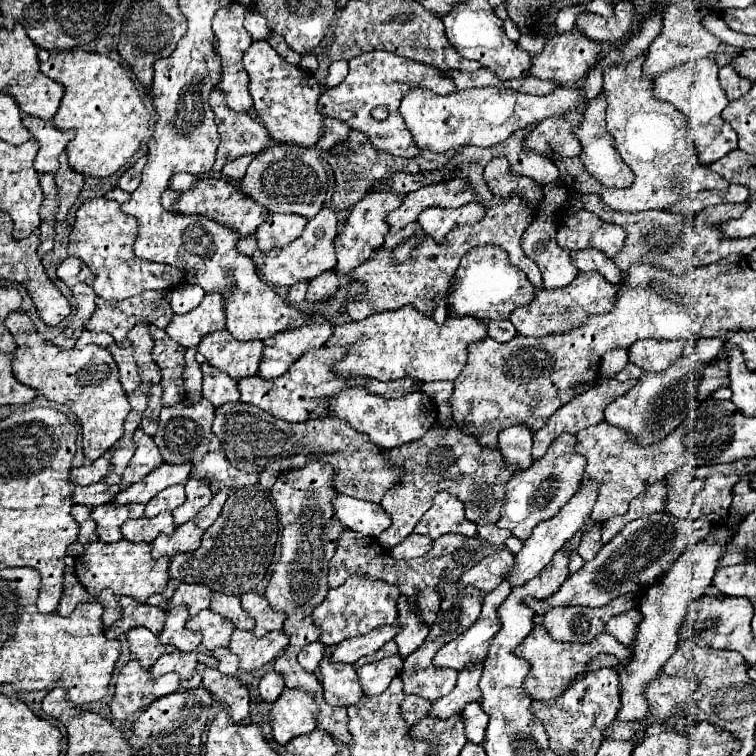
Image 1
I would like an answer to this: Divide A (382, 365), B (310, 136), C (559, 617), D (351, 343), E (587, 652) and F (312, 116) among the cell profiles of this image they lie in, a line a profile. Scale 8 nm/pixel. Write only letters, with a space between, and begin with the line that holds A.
A D
B F
C
E

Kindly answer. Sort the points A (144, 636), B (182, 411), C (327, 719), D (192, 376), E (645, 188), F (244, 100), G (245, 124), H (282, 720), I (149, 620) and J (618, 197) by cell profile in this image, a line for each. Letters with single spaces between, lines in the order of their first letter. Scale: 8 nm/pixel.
A
B
C
D
E J
F
G
H
I

